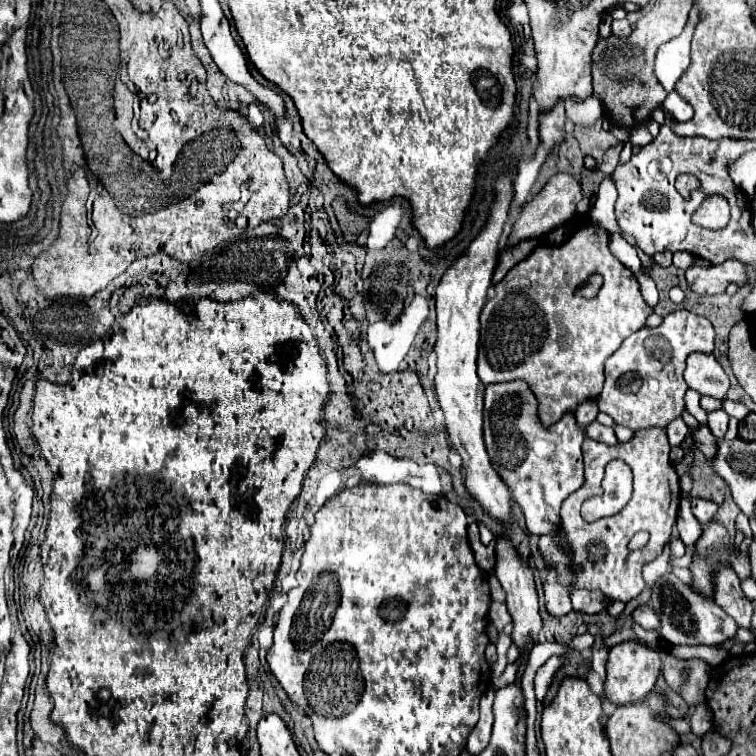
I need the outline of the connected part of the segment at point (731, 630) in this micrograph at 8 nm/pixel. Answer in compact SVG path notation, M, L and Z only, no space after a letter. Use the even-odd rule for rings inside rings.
M666 572L662 578L658 578L650 586L650 608L660 616L660 634L670 644L710 644L718 646L730 638L734 638L738 626L734 618L730 618L712 598L706 598L704 594L698 594L690 584L682 582L674 572Z

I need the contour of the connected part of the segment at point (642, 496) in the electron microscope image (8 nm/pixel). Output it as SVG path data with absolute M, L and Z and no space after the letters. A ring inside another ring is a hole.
M646 428L636 430L634 438L630 438L624 444L618 446L606 446L606 444L594 444L596 448L588 450L588 438L582 444L584 454L584 474L586 474L586 486L582 490L570 494L566 502L562 504L562 524L560 534L570 542L572 548L572 560L578 564L578 574L570 574L570 558L564 556L564 552L556 546L554 536L540 536L540 550L544 560L548 562L548 576L544 578L544 594L546 594L546 608L554 616L562 616L570 612L570 588L588 588L588 590L602 590L610 600L630 602L644 590L644 578L642 578L642 566L654 560L662 554L664 544L668 542L672 534L672 526L676 522L678 502L680 502L680 486L674 466L668 460L670 444L666 430L662 428ZM612 460L624 460L634 474L634 492L630 502L614 516L600 518L596 522L586 522L580 516L580 504L590 496L596 494L596 486L600 486L600 480L604 476L604 468ZM646 530L650 534L648 544L642 550L630 550L628 542L630 538Z

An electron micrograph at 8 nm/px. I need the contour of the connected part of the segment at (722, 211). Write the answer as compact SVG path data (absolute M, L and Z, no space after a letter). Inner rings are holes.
M710 194L710 198L706 198L706 202L702 202L702 206L694 212L694 224L710 230L724 228L728 220L730 220L730 208L726 198L720 194Z

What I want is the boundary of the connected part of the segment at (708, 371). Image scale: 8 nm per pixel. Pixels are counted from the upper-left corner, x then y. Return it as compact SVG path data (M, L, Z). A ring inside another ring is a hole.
M702 352L690 354L690 358L686 358L684 378L688 388L700 392L702 396L712 396L720 400L726 398L728 376L714 358L714 354L702 354Z

